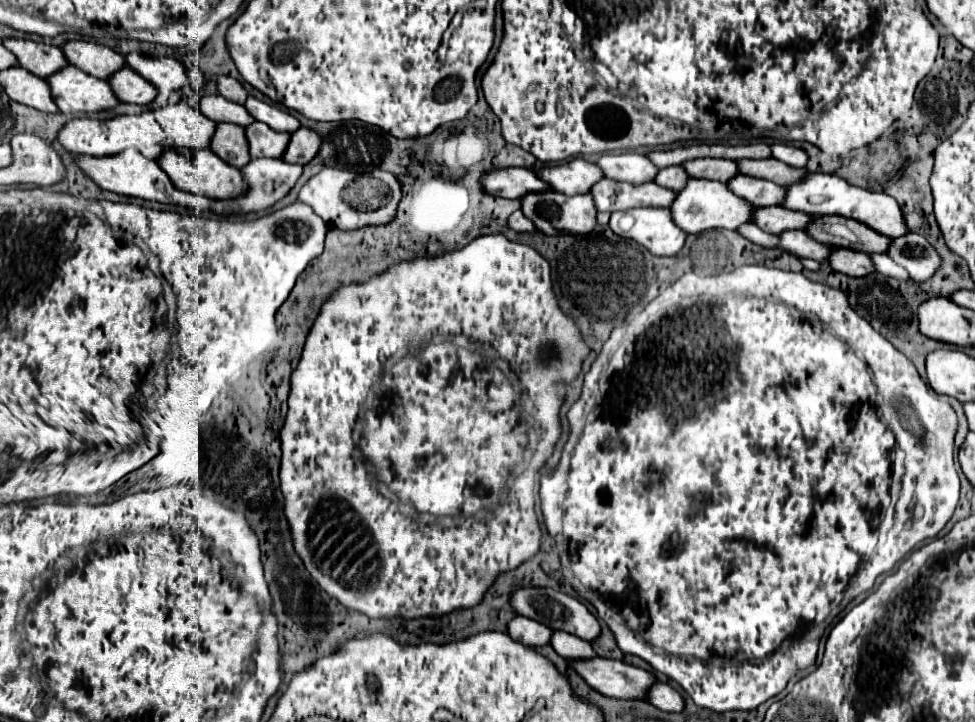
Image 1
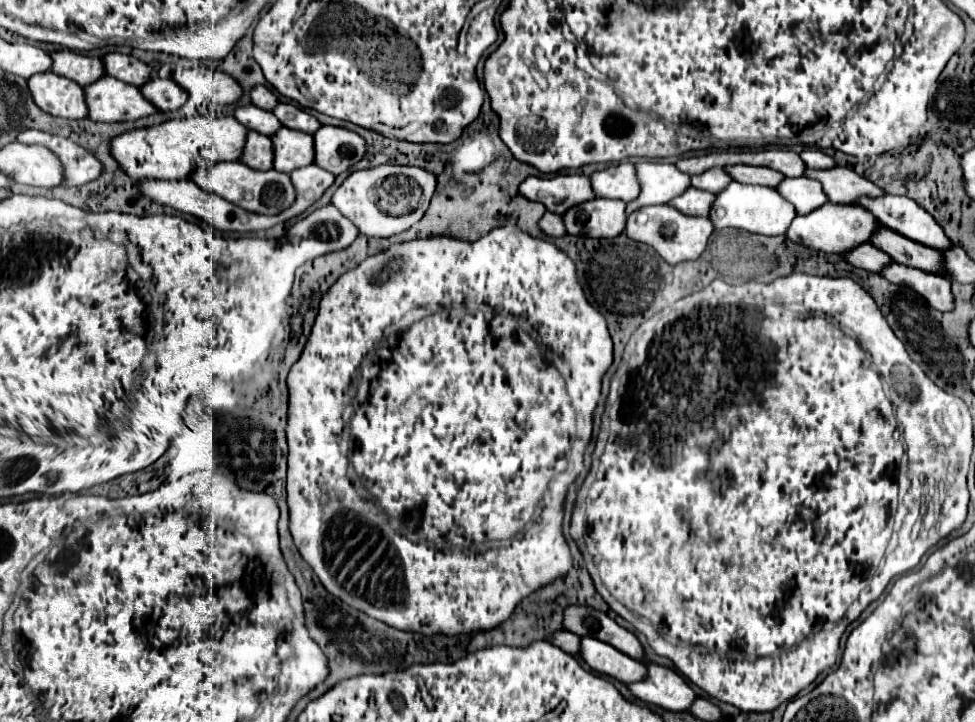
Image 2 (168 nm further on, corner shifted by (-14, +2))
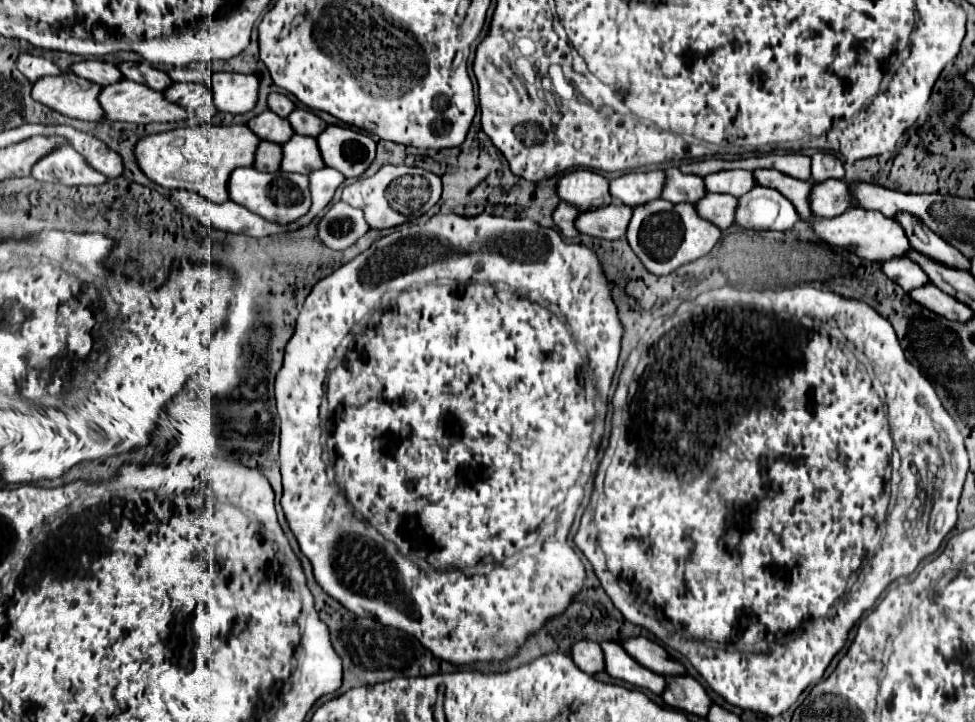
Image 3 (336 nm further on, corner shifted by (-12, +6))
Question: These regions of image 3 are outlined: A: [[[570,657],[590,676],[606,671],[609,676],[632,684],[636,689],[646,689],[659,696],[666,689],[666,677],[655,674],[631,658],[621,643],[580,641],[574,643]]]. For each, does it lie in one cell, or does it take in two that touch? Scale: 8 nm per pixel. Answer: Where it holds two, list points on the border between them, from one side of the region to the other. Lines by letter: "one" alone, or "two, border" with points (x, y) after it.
A: two, border (600, 643), (603, 657), (605, 670)

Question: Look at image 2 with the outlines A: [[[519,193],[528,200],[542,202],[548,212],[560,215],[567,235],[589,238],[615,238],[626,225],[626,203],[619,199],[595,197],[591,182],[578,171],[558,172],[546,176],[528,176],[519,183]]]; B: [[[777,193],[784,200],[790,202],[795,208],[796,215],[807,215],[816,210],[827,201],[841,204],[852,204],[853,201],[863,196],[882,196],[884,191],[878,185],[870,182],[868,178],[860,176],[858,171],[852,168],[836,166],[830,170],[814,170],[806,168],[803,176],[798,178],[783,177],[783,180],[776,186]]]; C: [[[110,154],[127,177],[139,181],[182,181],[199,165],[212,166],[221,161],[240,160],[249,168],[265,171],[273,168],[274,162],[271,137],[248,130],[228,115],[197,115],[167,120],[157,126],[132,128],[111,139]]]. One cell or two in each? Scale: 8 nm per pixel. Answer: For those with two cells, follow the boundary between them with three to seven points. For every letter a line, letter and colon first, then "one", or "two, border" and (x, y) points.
A: two, border (596, 197), (571, 205), (560, 215)
B: two, border (803, 176), (814, 179), (828, 200)
C: two, border (248, 130), (244, 137), (243, 149), (239, 156), (240, 159)

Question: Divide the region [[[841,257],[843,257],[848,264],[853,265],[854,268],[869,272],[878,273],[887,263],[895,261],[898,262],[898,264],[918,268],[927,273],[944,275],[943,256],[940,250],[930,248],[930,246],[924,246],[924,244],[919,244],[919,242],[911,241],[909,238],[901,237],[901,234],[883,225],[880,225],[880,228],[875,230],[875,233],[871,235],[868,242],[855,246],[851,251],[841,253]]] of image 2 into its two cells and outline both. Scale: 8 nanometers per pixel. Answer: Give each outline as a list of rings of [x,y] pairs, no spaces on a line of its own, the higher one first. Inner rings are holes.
[[[880,225],[868,243],[878,247],[898,264],[918,268],[931,274],[944,275],[943,256],[940,250],[901,237],[901,234],[891,228]]]
[[[868,242],[855,246],[851,251],[841,253],[841,257],[854,268],[876,273],[892,261],[885,252]]]

